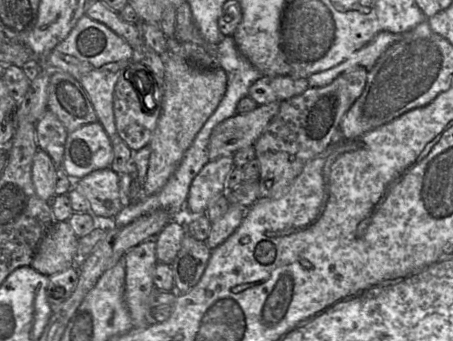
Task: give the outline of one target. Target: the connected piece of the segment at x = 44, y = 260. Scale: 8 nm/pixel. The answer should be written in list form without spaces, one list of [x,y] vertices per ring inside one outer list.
[[[54,222],[41,240],[30,266],[48,277],[77,265],[78,240],[68,222]]]

